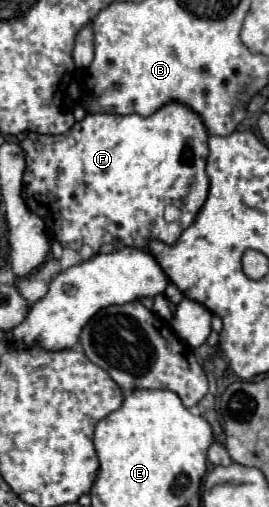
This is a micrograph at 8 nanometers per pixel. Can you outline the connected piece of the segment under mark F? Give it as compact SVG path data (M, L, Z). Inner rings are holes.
M169 101L149 117L133 115L109 115L97 113L87 115L83 121L75 123L69 135L47 137L39 133L29 133L21 147L25 149L25 177L23 177L23 197L47 225L49 233L63 245L79 249L81 243L89 243L93 251L99 251L101 243L111 243L119 239L123 245L133 245L139 249L147 247L149 239L161 239L165 243L175 243L179 235L193 223L201 205L209 193L209 177L205 173L207 149L207 127L199 113L191 107ZM173 203L181 209L181 217L175 223L163 219L163 209Z

